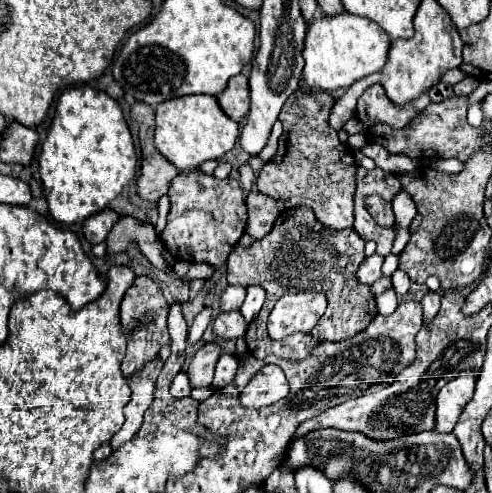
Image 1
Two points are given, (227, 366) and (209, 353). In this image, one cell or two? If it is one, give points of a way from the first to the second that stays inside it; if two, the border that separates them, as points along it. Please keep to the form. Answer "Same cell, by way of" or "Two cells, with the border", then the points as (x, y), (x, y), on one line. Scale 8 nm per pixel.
Two cells, with the border (212, 386), (212, 380), (214, 377), (216, 364), (218, 363), (219, 357), (222, 355)

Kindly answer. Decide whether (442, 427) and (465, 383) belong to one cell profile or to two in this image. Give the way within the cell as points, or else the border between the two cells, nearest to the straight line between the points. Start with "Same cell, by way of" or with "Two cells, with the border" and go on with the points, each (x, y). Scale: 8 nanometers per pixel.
Same cell, by way of (450, 405)

